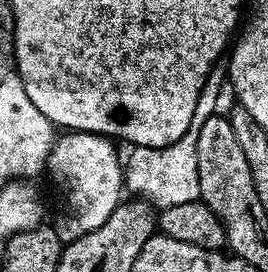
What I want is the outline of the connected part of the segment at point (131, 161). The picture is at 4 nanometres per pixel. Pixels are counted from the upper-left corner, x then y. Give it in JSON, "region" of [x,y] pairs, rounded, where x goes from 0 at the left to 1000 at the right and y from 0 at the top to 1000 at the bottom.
{"region":[[[825,213],[795,235],[772,272],[769,301],[739,346],[739,371],[724,393],[724,430],[679,504],[623,533],[619,544],[552,544],[545,537],[504,537],[463,588],[463,673],[466,695],[507,721],[530,724],[541,739],[567,746],[571,761],[612,768],[649,761],[660,750],[694,750],[735,739],[746,721],[739,691],[739,596],[735,522],[743,474],[757,445],[776,441],[784,423],[813,401],[813,375],[828,338],[828,316],[847,305],[851,228]]]}

